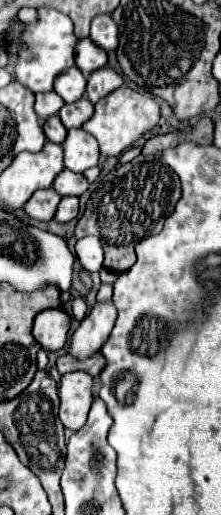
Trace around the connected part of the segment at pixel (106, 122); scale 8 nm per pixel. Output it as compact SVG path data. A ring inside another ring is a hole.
M122 86L120 90L114 90L104 100L96 102L94 116L82 126L86 132L90 132L98 144L102 156L120 156L124 150L132 148L134 142L138 142L146 132L154 130L160 120L160 106L144 94L134 92L128 86Z

